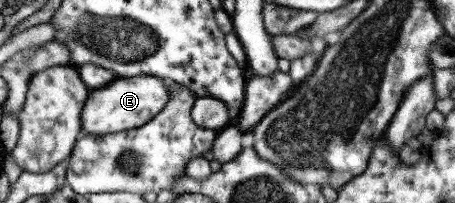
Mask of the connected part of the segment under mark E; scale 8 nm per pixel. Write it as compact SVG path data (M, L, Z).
M151 75L115 78L115 82L101 90L89 90L80 115L82 134L104 135L136 129L162 112L167 102L167 92L169 87L165 81Z

